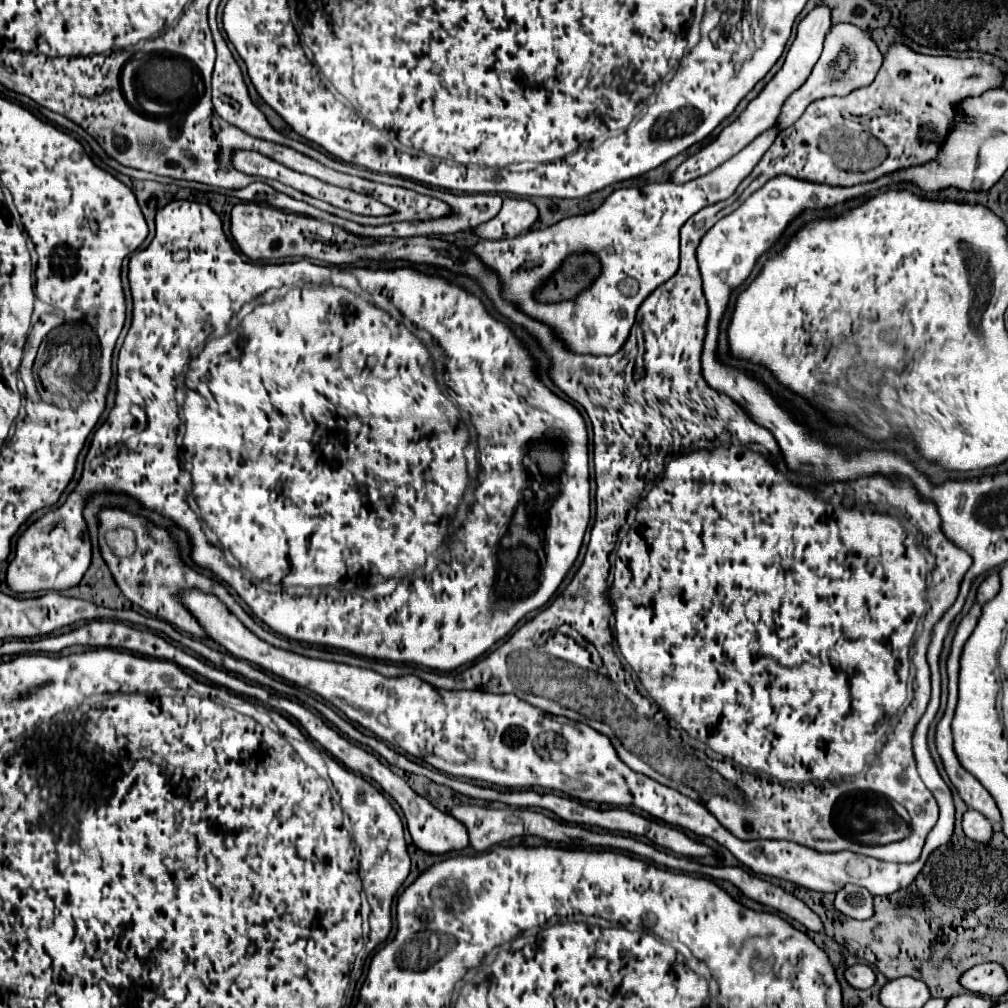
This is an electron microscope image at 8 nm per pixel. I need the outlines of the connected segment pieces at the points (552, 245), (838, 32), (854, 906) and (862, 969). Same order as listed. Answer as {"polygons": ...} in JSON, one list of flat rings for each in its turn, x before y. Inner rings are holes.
{"polygons":[[[768,129,740,153,728,159,728,163,684,185,666,181,644,187,616,189,592,213,566,217,550,227,530,229,514,239,480,241,472,247,472,253,478,255,488,267,498,271,500,279,504,281,504,293,510,301,520,301,520,307,524,307,530,317,556,327,572,351,612,355,626,341,642,301,662,281,668,281,676,273,680,227,702,207,728,199,730,193,736,191,736,185,740,185,740,181,752,171,752,165,762,159,774,137,776,133],[586,251,598,255,600,259,602,273,598,279,574,299,540,303,536,299,538,289,554,275,554,271,558,271,558,267,562,267,564,259,570,255,584,255]],[[850,23,832,25,826,35,826,41,824,41,822,57,814,65,806,83,784,101,774,127,778,127,778,133,782,133,784,129,788,129,794,123,794,119,800,119,800,115,806,111,806,107,810,103,824,99,824,97,832,97,832,95,848,95,860,87,870,85,874,81,880,65,882,65,882,51,878,49,870,31,864,31]],[[846,885,836,893,836,909,852,919,870,919,874,917,874,897,868,889,858,885]],[[852,965,846,969,844,977,856,989,870,989,876,983,876,973,870,965]]]}

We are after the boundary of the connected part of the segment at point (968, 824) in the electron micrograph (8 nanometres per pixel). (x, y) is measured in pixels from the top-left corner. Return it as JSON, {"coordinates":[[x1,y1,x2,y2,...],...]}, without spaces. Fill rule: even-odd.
{"coordinates":[[968,809,962,819,962,829,964,833,978,843,988,843,992,839,992,823,978,811]]}

